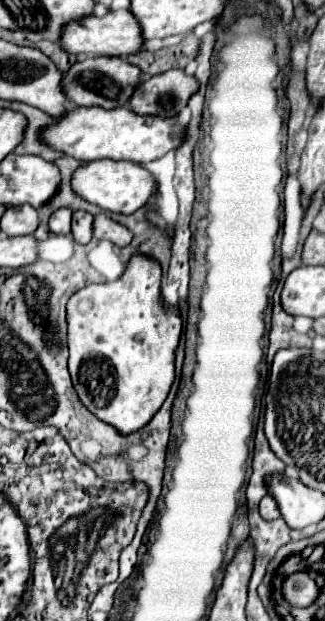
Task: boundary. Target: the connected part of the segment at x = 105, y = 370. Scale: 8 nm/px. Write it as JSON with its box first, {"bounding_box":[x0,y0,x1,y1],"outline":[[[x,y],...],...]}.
{"bounding_box":[67,256,181,436],"outline":[[[135,256],[129,260],[127,264],[127,270],[125,274],[115,280],[115,282],[105,282],[105,284],[91,284],[91,286],[85,286],[83,290],[79,290],[77,294],[71,296],[69,304],[67,304],[67,322],[69,322],[69,332],[67,332],[67,344],[69,344],[69,372],[71,372],[71,380],[73,380],[73,388],[77,390],[77,396],[79,400],[83,402],[83,406],[95,414],[95,418],[99,418],[101,422],[107,422],[109,426],[113,426],[115,430],[119,430],[119,434],[127,436],[127,434],[133,434],[137,430],[141,430],[153,416],[155,412],[161,408],[161,404],[165,402],[167,394],[169,394],[169,388],[175,380],[175,366],[173,366],[173,360],[175,360],[175,348],[179,344],[179,338],[181,338],[181,316],[179,314],[173,314],[169,312],[169,308],[161,302],[161,268],[155,260],[151,258],[143,258],[143,256]]]}

